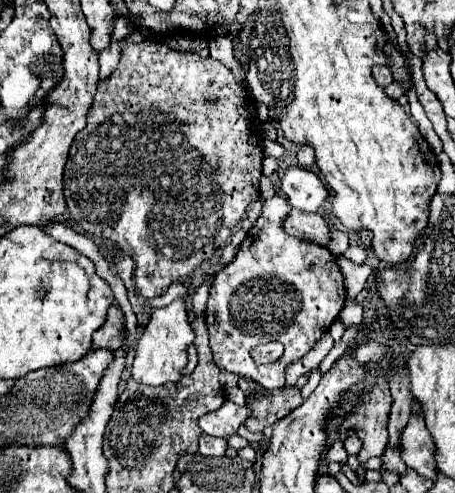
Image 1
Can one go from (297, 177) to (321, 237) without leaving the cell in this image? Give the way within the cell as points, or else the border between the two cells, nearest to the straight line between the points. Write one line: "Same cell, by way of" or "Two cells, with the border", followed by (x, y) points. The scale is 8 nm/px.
Two cells, with the border (293, 208), (299, 209), (301, 212), (306, 213), (320, 212)

